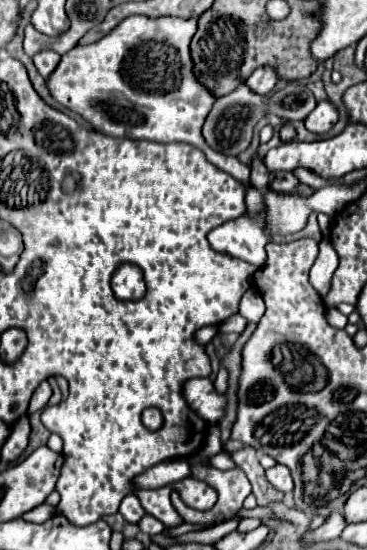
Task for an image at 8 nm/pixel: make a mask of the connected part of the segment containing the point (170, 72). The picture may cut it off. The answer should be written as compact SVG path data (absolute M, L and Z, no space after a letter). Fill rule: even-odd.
M128 16L102 40L66 52L48 78L50 94L102 134L152 142L188 142L200 148L220 170L250 170L238 158L212 150L202 138L202 124L216 98L194 74L190 40L196 24L198 18Z

